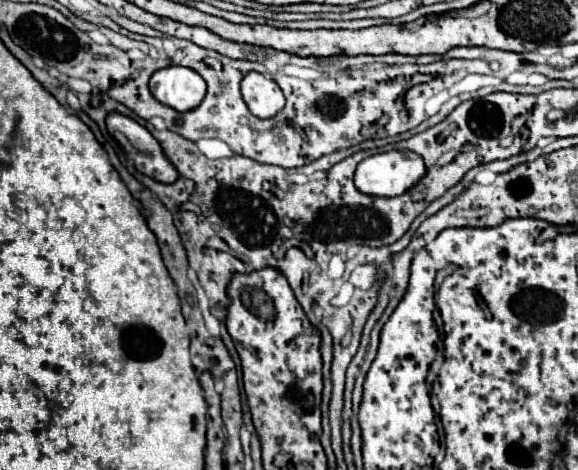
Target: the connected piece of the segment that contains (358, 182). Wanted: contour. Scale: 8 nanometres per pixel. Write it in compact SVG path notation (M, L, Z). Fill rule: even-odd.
M384 151L358 163L354 185L372 197L396 197L416 185L424 173L424 161L416 153Z

